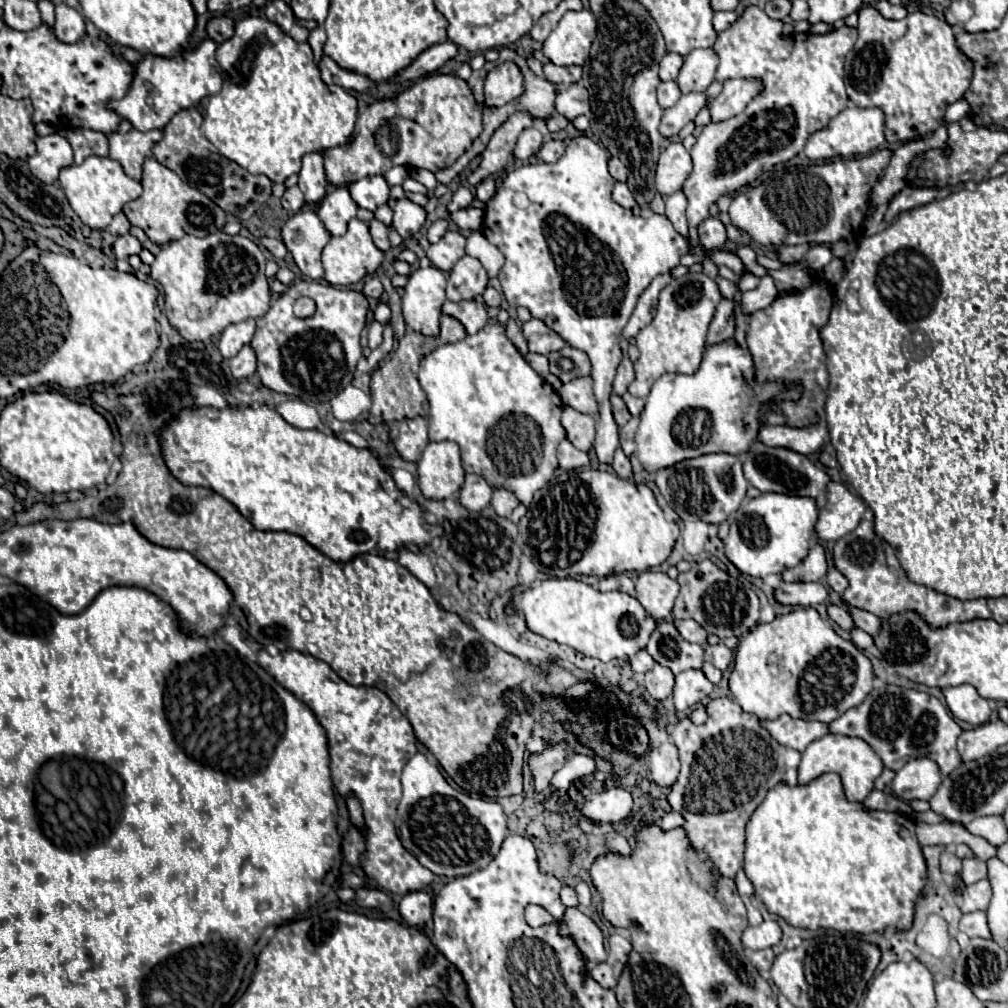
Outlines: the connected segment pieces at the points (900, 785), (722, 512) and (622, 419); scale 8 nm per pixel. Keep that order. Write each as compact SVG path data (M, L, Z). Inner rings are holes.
M931 758L909 760L893 778L893 794L905 802L909 800L929 800L939 788L941 772L937 762Z
M703 454L699 458L677 462L675 466L657 470L655 484L681 520L699 518L711 524L727 520L727 516L739 508L747 492L747 480L743 476L741 460L731 454Z
M613 394L613 396L611 396L611 406L613 406L615 422L617 422L619 426L623 426L623 424L631 418L631 414L629 414L629 410L627 410L627 406L625 406L623 398L621 398L621 396L617 396L617 394Z

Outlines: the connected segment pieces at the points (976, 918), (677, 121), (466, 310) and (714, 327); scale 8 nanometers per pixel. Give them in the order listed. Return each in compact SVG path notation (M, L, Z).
M985 910L963 914L963 918L959 922L959 930L965 932L969 938L981 938L983 936L983 914L985 914Z
M695 92L695 94L683 94L679 102L671 108L665 110L659 132L667 136L677 136L683 126L695 120L695 116L707 106L707 96L705 92Z
M447 300L443 304L441 312L457 318L465 326L467 334L479 332L487 324L487 320L489 320L485 304L481 304L477 300L467 300L467 302L449 302Z
M723 298L719 302L719 306L715 310L715 316L711 320L711 326L709 326L709 334L707 334L707 342L709 344L733 338L733 332L735 332L733 310L735 310L735 302L733 300Z

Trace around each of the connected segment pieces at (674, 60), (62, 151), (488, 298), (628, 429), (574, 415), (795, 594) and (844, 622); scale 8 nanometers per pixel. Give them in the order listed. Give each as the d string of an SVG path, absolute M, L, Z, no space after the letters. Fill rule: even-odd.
M673 52L665 54L663 60L659 62L659 78L661 80L675 80L681 66L683 66L683 56L673 54Z
M59 134L37 138L35 146L37 146L37 152L27 158L27 164L29 164L29 170L35 174L35 178L39 178L45 184L55 182L63 166L73 164L73 150L69 142Z
M487 286L485 288L485 292L483 292L483 300L485 300L485 304L487 306L501 306L501 302L503 302L503 296L501 296L501 292L497 292L493 286Z
M631 418L623 428L619 428L619 440L621 440L621 448L627 456L631 456L635 452L635 432L639 426L639 418Z
M571 406L563 408L563 416L561 416L561 424L567 432L567 440L587 452L595 440L595 418L589 414L579 414L577 410L571 410Z
M781 582L781 586L775 590L775 598L789 606L815 606L825 602L827 596L829 592L821 582Z
M829 604L829 606L827 606L827 612L829 612L829 616L831 616L831 618L833 618L845 632L849 632L851 628L855 628L855 622L851 622L851 614L849 614L847 608Z

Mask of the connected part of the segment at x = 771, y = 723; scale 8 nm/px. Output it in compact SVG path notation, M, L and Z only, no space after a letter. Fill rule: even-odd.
M787 714L779 716L777 720L763 720L761 726L769 730L769 734L777 742L781 742L783 746L795 748L799 752L803 752L813 740L819 740L825 734L829 734L829 724L825 722L807 722L803 718L795 720Z

